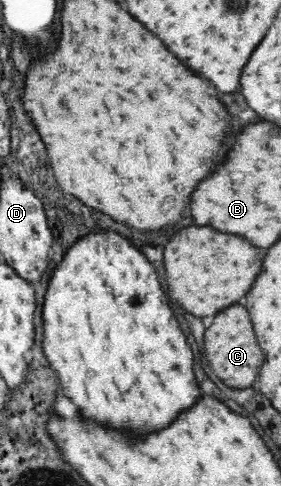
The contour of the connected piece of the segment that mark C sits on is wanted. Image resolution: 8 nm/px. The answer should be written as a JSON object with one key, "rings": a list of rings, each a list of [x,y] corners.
{"rings":[[[230,305],[216,313],[214,323],[210,323],[210,327],[204,332],[204,351],[215,374],[231,387],[249,387],[260,373],[262,352],[254,337],[248,311],[242,305]]]}

